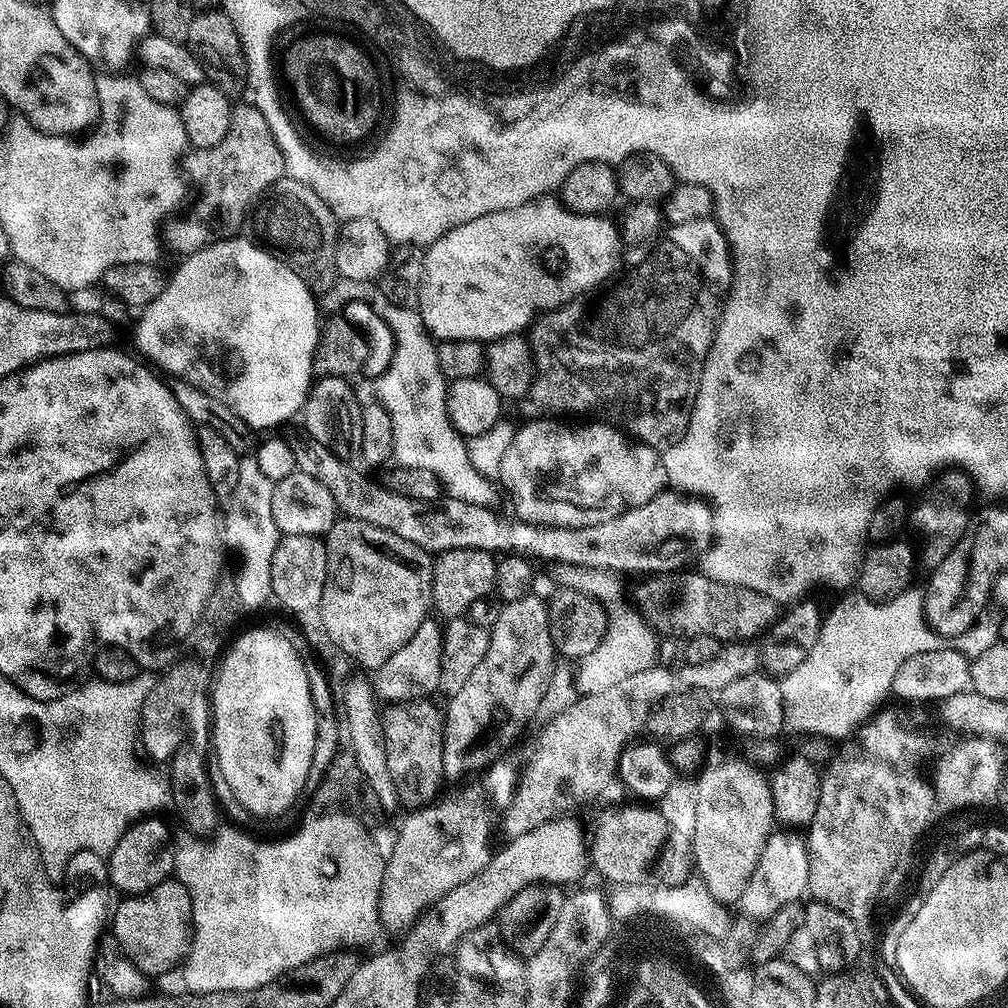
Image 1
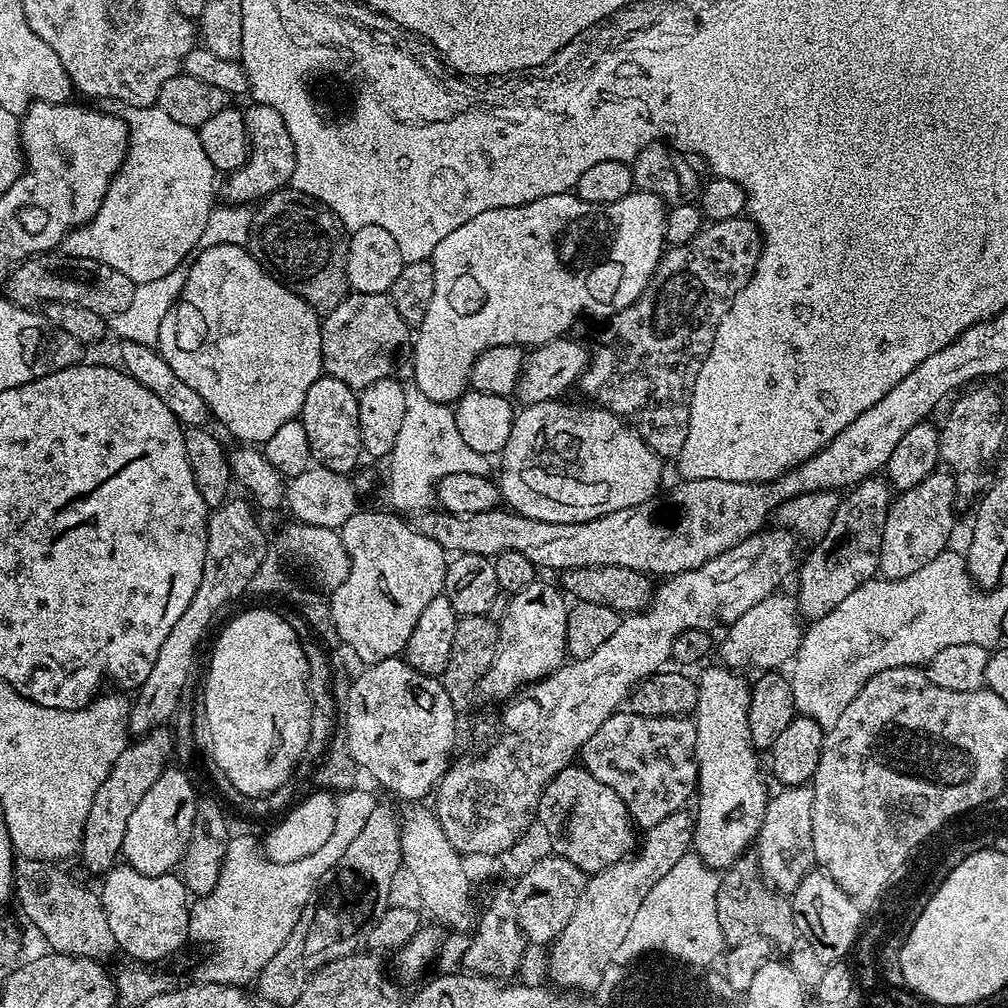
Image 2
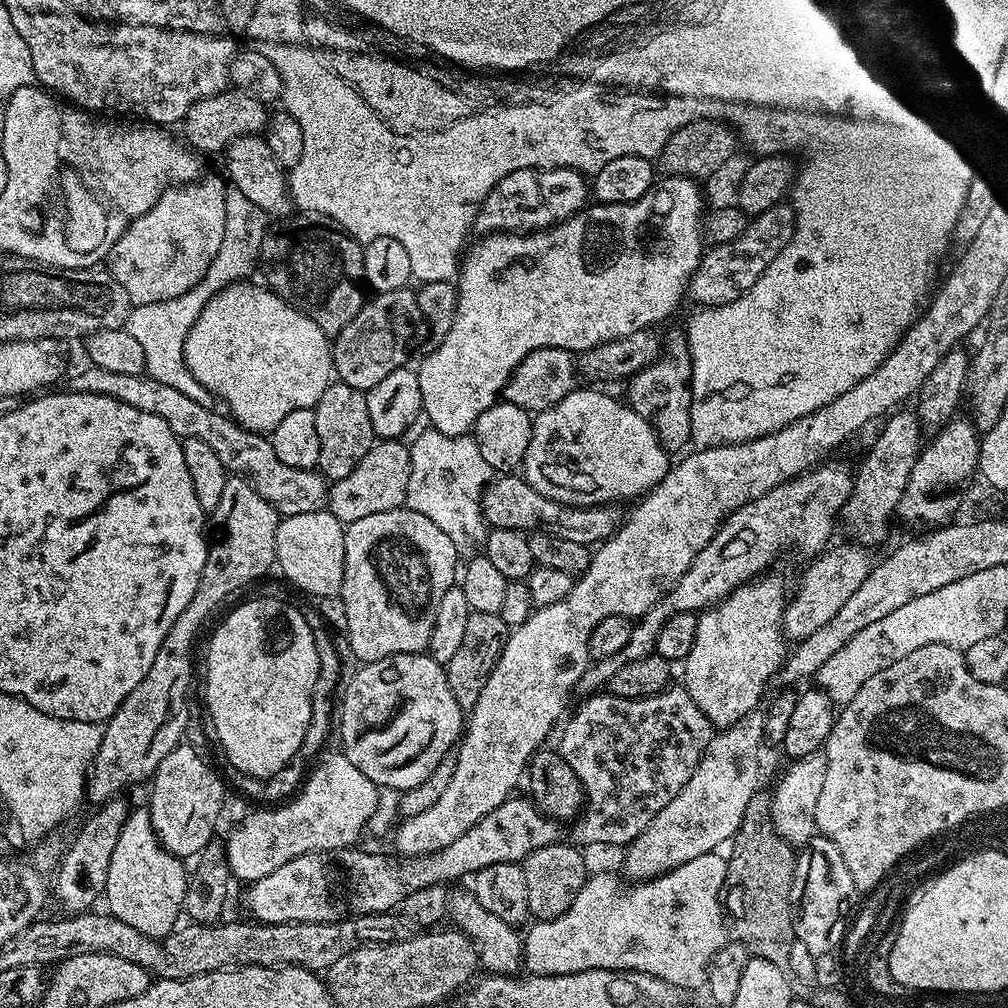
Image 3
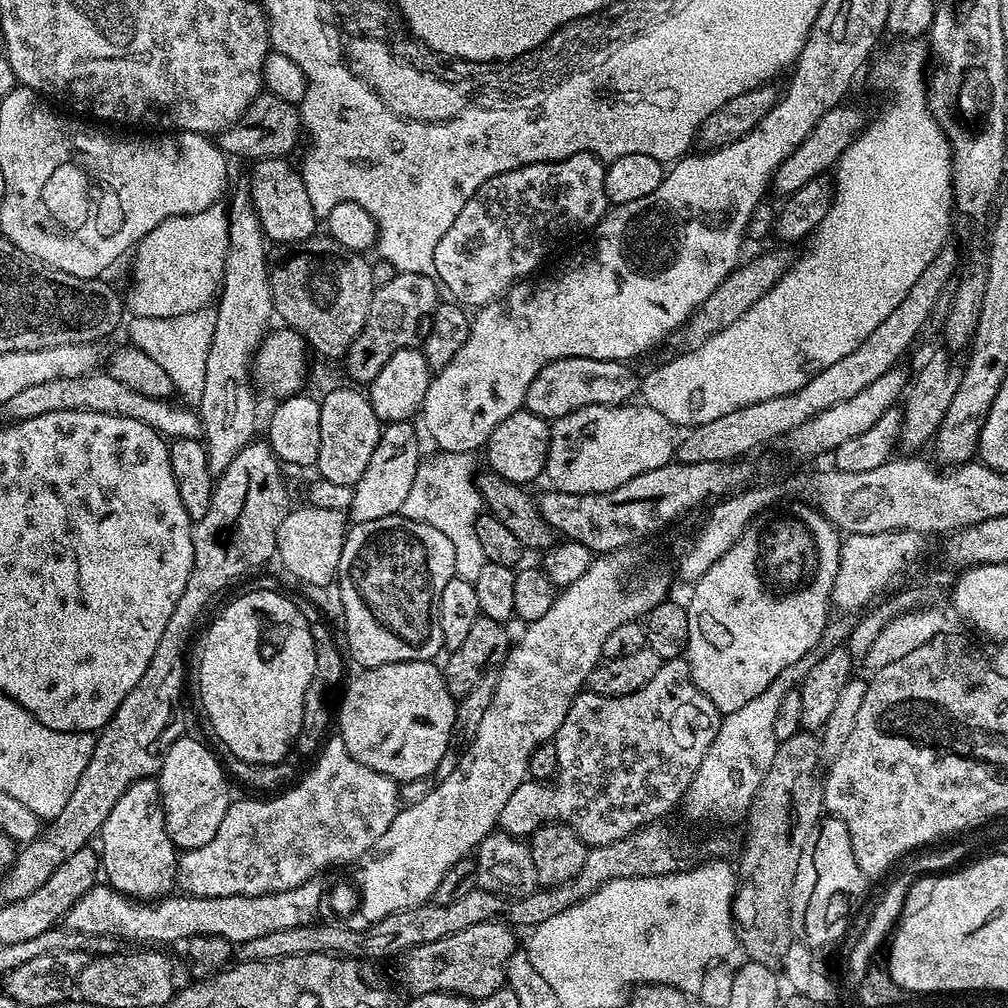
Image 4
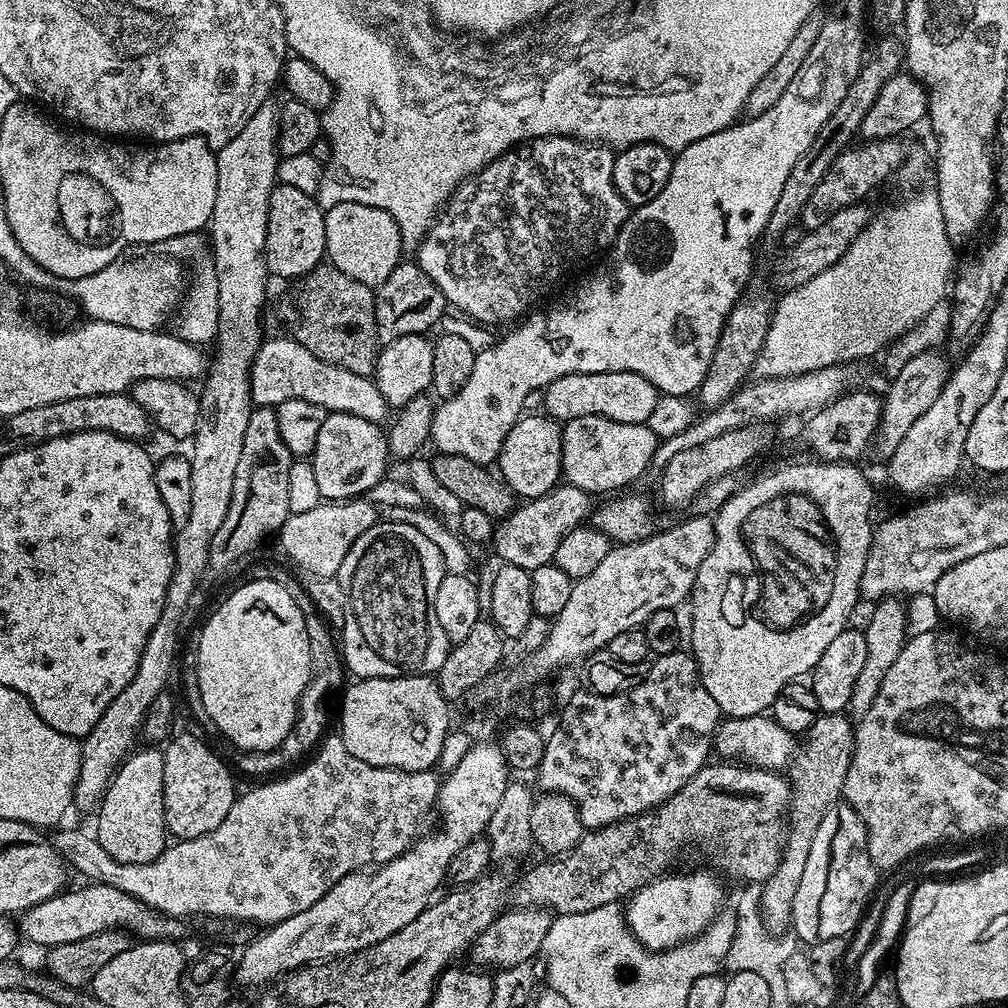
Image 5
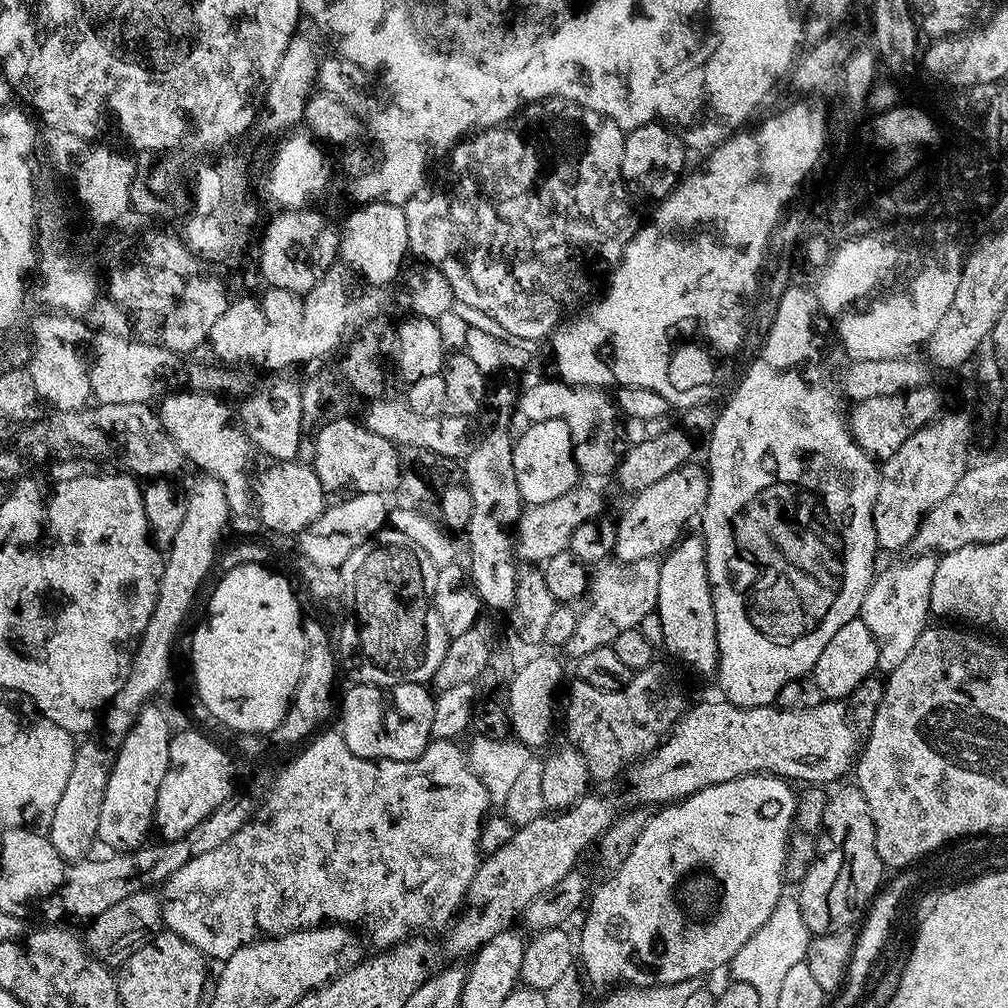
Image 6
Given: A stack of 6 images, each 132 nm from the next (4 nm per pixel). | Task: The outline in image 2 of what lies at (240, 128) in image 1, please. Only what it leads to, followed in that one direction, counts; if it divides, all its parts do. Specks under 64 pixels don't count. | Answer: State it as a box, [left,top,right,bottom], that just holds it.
[227,102,296,205]

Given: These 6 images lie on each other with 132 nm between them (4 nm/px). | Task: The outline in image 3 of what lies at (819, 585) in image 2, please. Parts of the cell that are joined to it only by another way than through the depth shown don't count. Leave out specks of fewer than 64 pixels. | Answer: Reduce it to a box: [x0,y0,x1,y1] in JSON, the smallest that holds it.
[843,410,922,549]

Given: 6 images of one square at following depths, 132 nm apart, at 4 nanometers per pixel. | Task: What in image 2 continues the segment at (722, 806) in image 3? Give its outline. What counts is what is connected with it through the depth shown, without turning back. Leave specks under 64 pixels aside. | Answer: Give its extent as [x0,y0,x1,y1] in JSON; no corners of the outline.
[547,810,694,991]

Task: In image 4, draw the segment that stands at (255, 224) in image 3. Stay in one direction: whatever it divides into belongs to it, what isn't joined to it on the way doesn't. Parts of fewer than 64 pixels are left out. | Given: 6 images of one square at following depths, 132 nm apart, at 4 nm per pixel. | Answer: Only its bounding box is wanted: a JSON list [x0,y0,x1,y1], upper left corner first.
[128,306,217,406]

